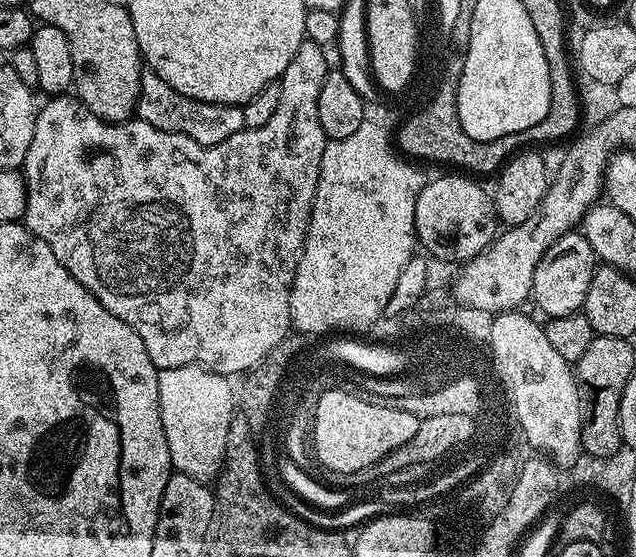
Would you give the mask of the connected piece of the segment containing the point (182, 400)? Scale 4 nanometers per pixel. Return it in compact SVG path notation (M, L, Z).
M200 365L160 369L157 395L161 427L169 443L171 467L193 479L211 483L218 478L226 455L229 427L237 413L237 397L222 373L212 373Z

